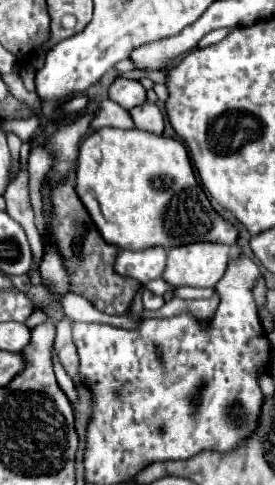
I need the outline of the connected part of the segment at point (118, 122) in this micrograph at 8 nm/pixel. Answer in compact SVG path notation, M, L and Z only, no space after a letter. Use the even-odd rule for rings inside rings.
M104 100L98 104L98 112L94 114L94 120L90 122L92 130L100 130L104 126L114 126L114 128L132 128L132 118L128 110L118 106L112 100Z

